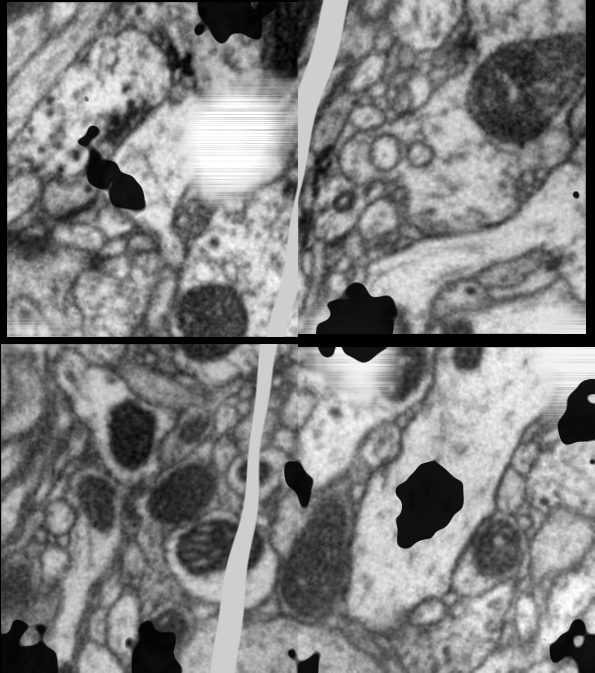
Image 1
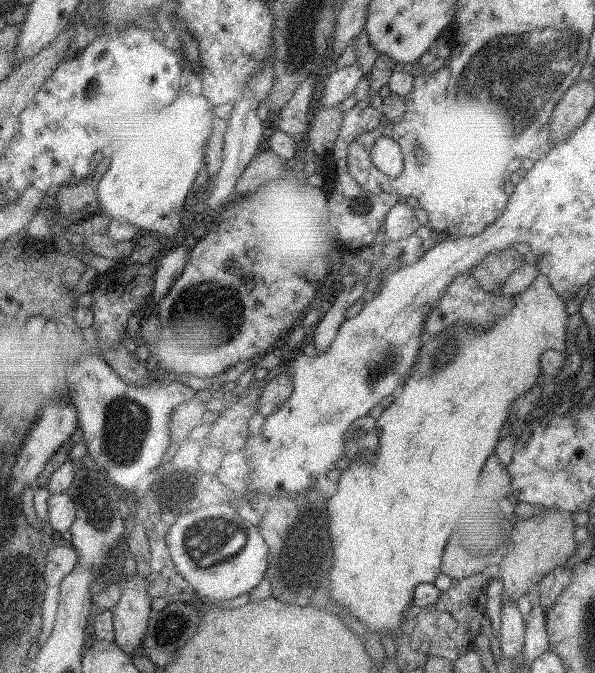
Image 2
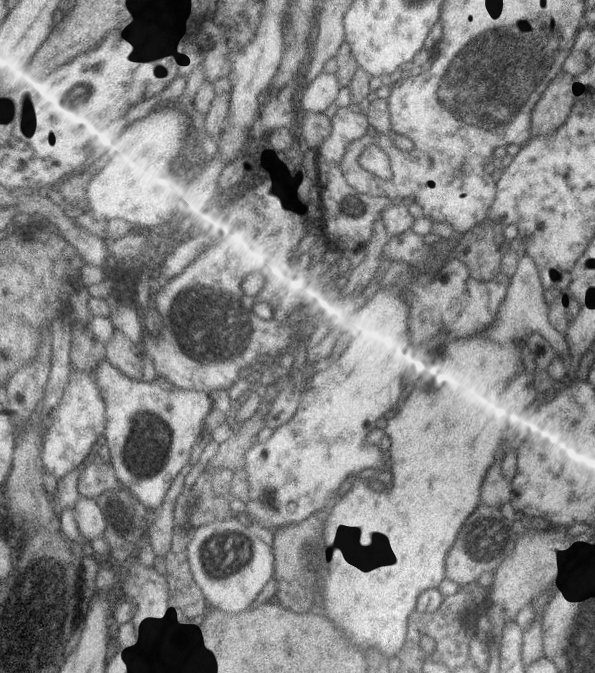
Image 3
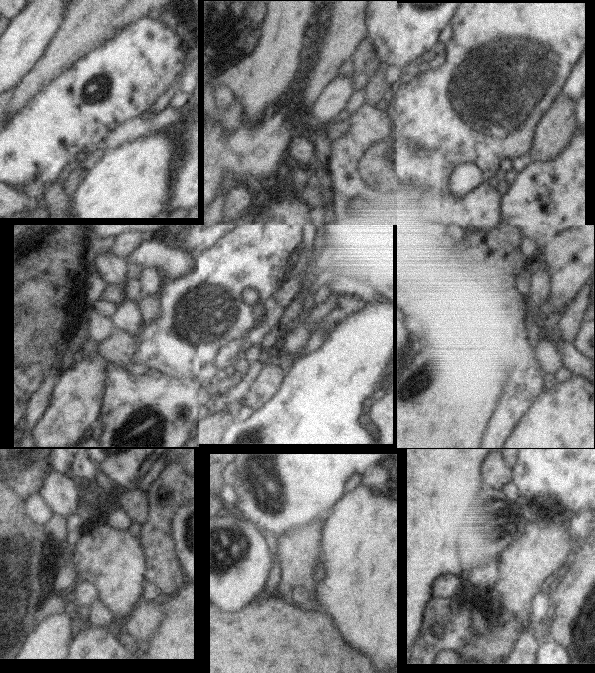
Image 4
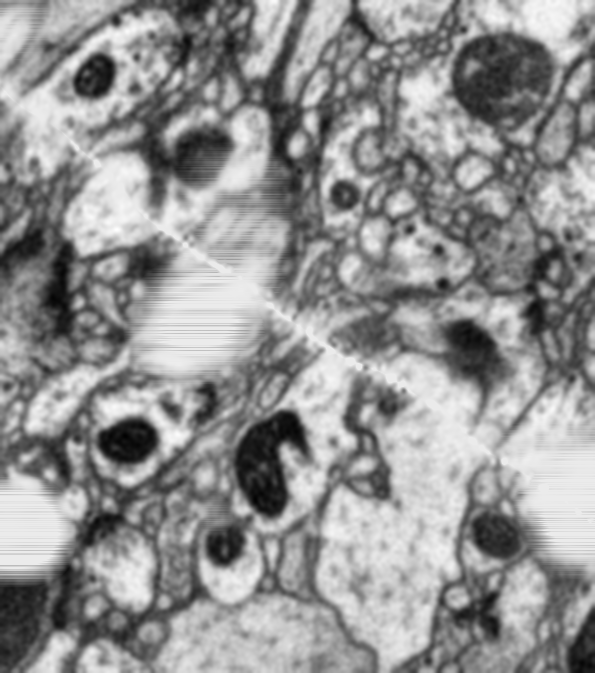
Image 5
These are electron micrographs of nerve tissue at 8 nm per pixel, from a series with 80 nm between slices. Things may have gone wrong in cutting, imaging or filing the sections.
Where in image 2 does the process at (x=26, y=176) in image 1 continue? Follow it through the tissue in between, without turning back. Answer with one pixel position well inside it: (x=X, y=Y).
(x=10, y=221)

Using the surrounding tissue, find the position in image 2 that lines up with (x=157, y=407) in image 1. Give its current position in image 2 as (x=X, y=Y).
(x=149, y=398)

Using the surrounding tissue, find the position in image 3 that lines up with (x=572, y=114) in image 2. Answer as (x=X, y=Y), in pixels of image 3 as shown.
(x=558, y=101)

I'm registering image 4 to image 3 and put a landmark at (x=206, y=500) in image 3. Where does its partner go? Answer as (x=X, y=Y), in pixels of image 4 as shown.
(x=184, y=472)

